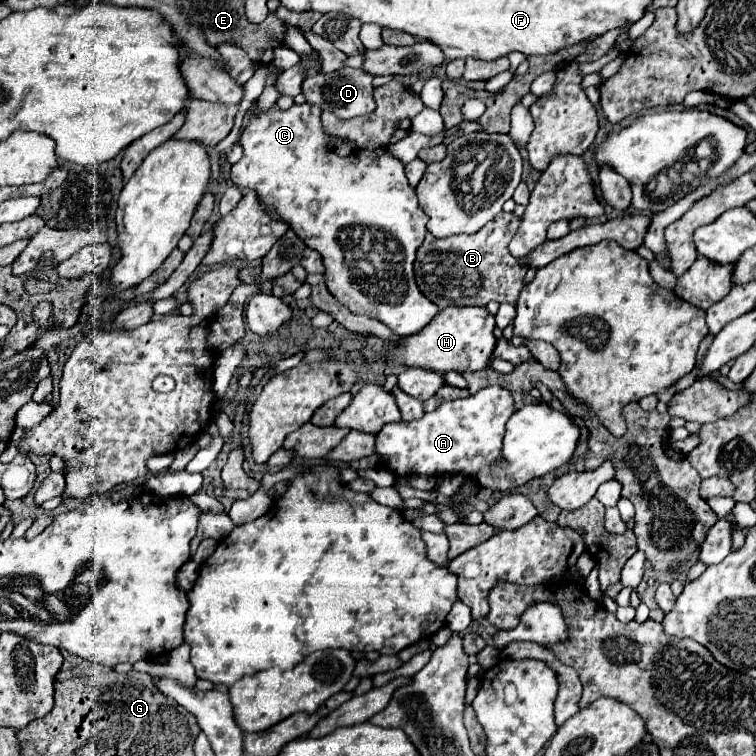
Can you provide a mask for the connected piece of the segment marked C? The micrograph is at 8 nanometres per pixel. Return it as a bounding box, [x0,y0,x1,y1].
[232,103,440,337]

